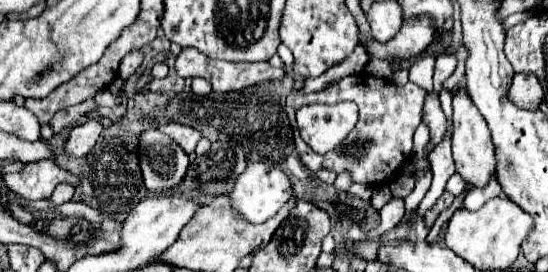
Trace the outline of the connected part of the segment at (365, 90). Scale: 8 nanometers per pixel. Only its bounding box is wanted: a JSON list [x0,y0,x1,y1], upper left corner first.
[287,74,425,184]

